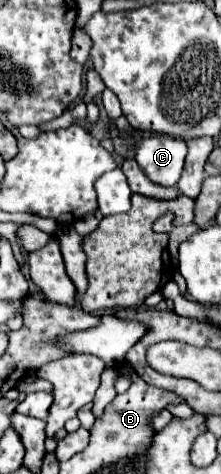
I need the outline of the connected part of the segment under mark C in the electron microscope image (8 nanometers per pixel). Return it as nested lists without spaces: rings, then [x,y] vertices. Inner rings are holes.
[[[149,135],[135,143],[135,161],[147,177],[163,187],[175,187],[183,161],[187,155],[187,143],[175,137]]]

